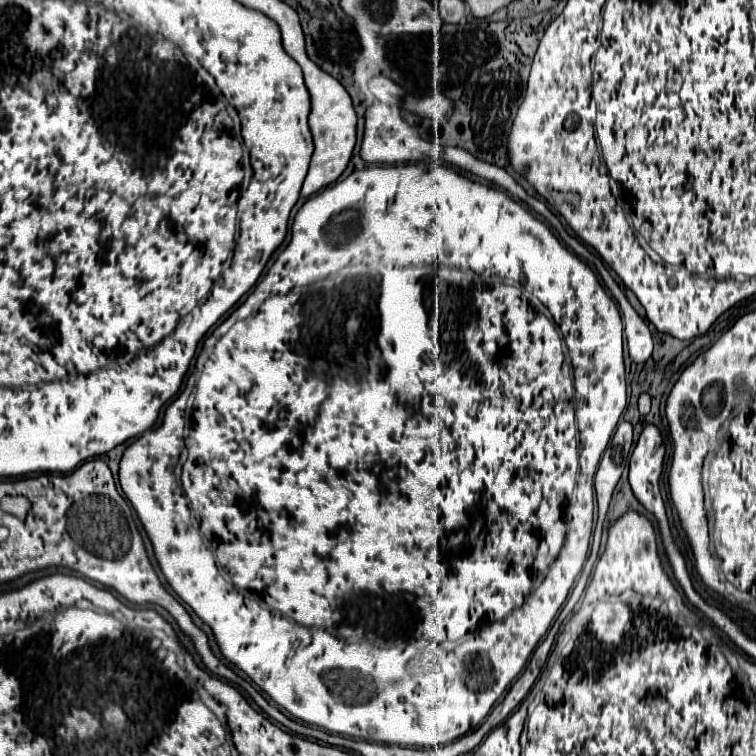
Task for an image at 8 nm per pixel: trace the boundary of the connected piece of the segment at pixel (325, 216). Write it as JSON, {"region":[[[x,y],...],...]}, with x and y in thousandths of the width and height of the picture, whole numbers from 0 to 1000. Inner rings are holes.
{"region":[[[560,212],[560,213],[561,213],[561,214],[553,214],[553,217],[536,217],[536,218],[528,218],[528,220],[522,220],[522,218],[491,218],[491,220],[487,220],[487,221],[484,221],[484,222],[483,222],[483,224],[480,224],[480,225],[471,225],[471,228],[466,228],[466,230],[463,230],[463,233],[460,233],[460,235],[455,235],[455,238],[450,238],[450,241],[447,241],[447,243],[442,243],[442,246],[434,246],[434,249],[429,249],[429,251],[426,251],[426,254],[421,254],[421,257],[418,257],[418,259],[415,259],[415,262],[410,262],[410,265],[407,265],[407,267],[405,267],[405,270],[402,270],[402,272],[399,272],[399,275],[397,275],[397,278],[394,278],[394,280],[392,280],[392,286],[389,286],[389,296],[386,296],[386,315],[384,315],[384,323],[381,323],[381,325],[378,325],[378,328],[376,328],[376,331],[373,331],[373,333],[370,333],[370,336],[368,336],[368,341],[365,341],[365,344],[362,344],[362,349],[360,349],[360,352],[357,352],[357,357],[354,357],[354,362],[352,362],[352,365],[349,365],[349,370],[347,370],[347,373],[344,373],[344,376],[341,376],[341,378],[339,378],[339,384],[336,384],[336,386],[333,386],[333,389],[331,389],[331,394],[328,394],[328,399],[323,399],[323,402],[320,402],[320,405],[315,405],[315,407],[312,407],[312,413],[310,413],[310,415],[307,415],[307,423],[302,423],[302,429],[307,429],[307,434],[302,434],[302,439],[296,439],[296,444],[291,444],[291,450],[288,450],[288,452],[286,452],[286,460],[280,460],[280,471],[275,471],[275,481],[270,481],[270,492],[267,492],[267,497],[265,497],[265,500],[262,500],[262,505],[259,505],[259,521],[257,521],[257,532],[254,532],[254,540],[249,540],[249,524],[251,524],[251,511],[249,511],[249,513],[246,513],[246,516],[243,516],[243,519],[241,519],[241,521],[238,521],[238,524],[235,524],[235,526],[233,526],[233,529],[230,529],[230,532],[228,532],[228,534],[225,534],[225,537],[222,537],[222,545],[220,545],[220,550],[217,550],[217,556],[214,556],[214,563],[212,563],[212,566],[209,566],[209,569],[198,569],[198,571],[190,571],[190,574],[188,574],[188,577],[185,577],[185,579],[180,579],[180,582],[177,582],[177,585],[175,585],[175,587],[172,587],[172,590],[169,590],[169,593],[167,593],[167,595],[164,595],[164,601],[161,601],[161,608],[159,608],[159,624],[156,624],[156,632],[159,632],[159,643],[161,643],[161,648],[164,648],[164,656],[167,656],[167,659],[169,659],[169,661],[172,661],[172,667],[175,667],[175,672],[177,672],[177,675],[180,675],[180,680],[183,680],[183,685],[185,685],[185,690],[188,690],[188,696],[190,696],[190,701],[193,701],[193,706],[196,706],[196,712],[198,712],[198,717],[201,717],[201,722],[204,722],[204,735],[206,735],[206,741],[209,741],[209,749],[212,749],[212,754],[214,754],[214,759],[217,759],[217,765],[220,765],[220,770],[222,770],[222,772],[225,772],[225,778],[228,778],[228,780],[230,780],[230,783],[233,783],[233,786],[235,786],[235,788],[238,788],[238,791],[241,791],[241,794],[243,794],[243,796],[246,796],[246,799],[249,799],[249,802],[251,802],[251,804],[254,804],[254,807],[257,807],[257,810],[259,810],[259,812],[262,812],[262,817],[265,817],[265,820],[267,820],[267,823],[270,823],[270,825],[275,825],[275,828],[278,828],[278,831],[280,831],[280,839],[283,839],[283,847],[286,847],[286,852],[288,852],[288,857],[291,857],[291,862],[294,862],[294,868],[296,868],[296,870],[299,870],[299,873],[302,873],[302,876],[307,876],[307,878],[310,878],[310,881],[315,881],[315,884],[317,884],[317,886],[320,886],[320,889],[325,889],[325,892],[328,892],[328,894],[331,894],[331,897],[333,897],[333,899],[336,899],[336,902],[339,902],[339,905],[341,905],[341,907],[344,907],[344,910],[347,910],[347,913],[349,913],[349,915],[352,915],[352,918],[354,918],[354,921],[357,921],[357,923],[360,923],[360,926],[362,926],[362,929],[365,929],[365,931],[368,931],[368,934],[370,934],[370,937],[376,937],[376,939],[381,939],[381,944],[384,944],[384,947],[389,947],[389,950],[392,950],[392,952],[399,952],[399,955],[405,955],[405,958],[415,958],[415,960],[423,960],[423,963],[429,963],[429,966],[431,966],[431,968],[433,968],[433,970],[435,970],[435,968],[437,968],[437,970],[435,970],[435,971],[442,971],[442,972],[447,972],[447,974],[454,974],[454,972],[450,972],[450,971],[458,971],[458,974],[455,974],[455,976],[463,976],[463,979],[481,979],[481,980],[483,980],[483,981],[489,981],[489,983],[497,983],[497,984],[505,984],[505,985],[517,985],[517,987],[519,987],[519,985],[522,985],[522,987],[556,987],[556,989],[566,989],[566,987],[587,987],[587,984],[595,984],[595,981],[601,981],[601,979],[606,979],[606,976],[608,976],[608,974],[614,974],[614,971],[619,971],[619,970],[620,970],[620,968],[624,968],[624,966],[630,966],[630,964],[631,964],[631,963],[632,963],[632,962],[634,962],[634,960],[635,960],[635,958],[638,958],[638,955],[640,955],[640,950],[644,950],[644,948],[646,948],[646,947],[647,947],[647,944],[648,944],[648,943],[649,943],[649,942],[651,942],[651,939],[652,939],[652,938],[653,938],[653,937],[655,937],[655,935],[656,935],[656,934],[657,934],[657,933],[659,933],[659,931],[660,931],[660,930],[656,930],[656,929],[659,929],[659,926],[660,926],[660,927],[661,927],[661,929],[663,929],[663,927],[664,927],[664,926],[665,926],[665,925],[667,925],[667,922],[668,922],[668,919],[669,919],[669,918],[671,918],[671,915],[672,915],[672,914],[673,914],[673,913],[675,913],[675,910],[677,910],[677,907],[679,907],[679,905],[680,905],[680,902],[683,902],[683,901],[681,901],[681,899],[685,899],[685,898],[683,898],[683,897],[688,897],[688,894],[690,894],[690,892],[693,892],[693,886],[696,886],[696,881],[698,881],[698,876],[701,876],[701,870],[704,870],[704,869],[701,869],[701,865],[706,865],[706,857],[709,857],[709,854],[713,854],[713,853],[714,853],[714,852],[716,852],[716,851],[717,851],[717,849],[718,849],[718,848],[720,848],[720,844],[721,844],[721,843],[722,843],[722,841],[724,841],[724,837],[725,837],[725,836],[726,836],[726,833],[728,833],[728,832],[729,832],[729,829],[730,829],[730,828],[731,828],[731,824],[733,824],[733,823],[734,823],[734,821],[735,821],[735,819],[737,819],[737,816],[735,816],[735,815],[738,815],[738,812],[739,812],[739,811],[741,811],[741,810],[742,810],[742,807],[743,807],[743,806],[745,806],[745,803],[746,803],[746,802],[747,802],[747,800],[749,800],[749,799],[750,799],[750,798],[751,798],[751,799],[755,799],[755,798],[757,798],[757,799],[759,799],[759,800],[758,800],[758,802],[759,802],[759,803],[758,803],[758,807],[757,807],[757,810],[758,810],[758,808],[759,808],[759,804],[761,804],[761,802],[762,802],[762,800],[763,800],[763,798],[765,798],[765,796],[766,796],[766,795],[767,795],[767,792],[769,792],[769,791],[770,791],[770,788],[771,788],[771,786],[772,786],[772,780],[774,780],[774,779],[775,779],[775,775],[778,775],[778,772],[779,772],[779,770],[780,770],[780,766],[782,766],[782,761],[783,761],[783,755],[784,755],[784,750],[786,750],[786,747],[787,747],[787,746],[783,746],[783,745],[779,745],[779,742],[778,742],[778,737],[779,737],[779,734],[780,734],[780,730],[782,730],[782,722],[783,722],[783,714],[784,714],[784,704],[783,704],[783,688],[784,688],[784,702],[786,702],[786,664],[783,664],[783,661],[786,661],[786,630],[787,630],[787,626],[788,626],[788,623],[790,623],[790,618],[791,618],[791,611],[794,611],[794,603],[796,603],[796,598],[799,598],[799,593],[802,593],[802,590],[804,590],[804,585],[807,585],[807,577],[810,577],[810,574],[812,574],[812,566],[815,566],[815,561],[817,561],[817,556],[820,556],[820,550],[823,550],[823,545],[825,545],[825,544],[827,544],[827,541],[828,541],[828,538],[829,538],[829,505],[828,505],[828,497],[827,497],[827,483],[825,483],[825,474],[824,474],[824,427],[823,427],[823,423],[820,423],[820,413],[817,413],[817,405],[815,405],[815,399],[812,399],[812,397],[810,397],[810,392],[807,392],[807,389],[804,389],[804,386],[802,386],[802,381],[799,381],[799,378],[796,378],[796,376],[794,376],[794,373],[791,373],[791,368],[788,368],[788,362],[786,362],[786,360],[783,360],[783,354],[780,354],[780,352],[778,352],[778,349],[772,349],[772,347],[770,347],[770,344],[767,344],[767,341],[765,341],[765,339],[762,339],[762,336],[757,336],[757,333],[754,333],[754,331],[751,331],[751,328],[749,328],[749,325],[743,325],[743,323],[741,323],[741,320],[738,320],[738,315],[735,315],[735,312],[733,312],[733,310],[730,310],[730,307],[728,307],[728,302],[725,302],[725,299],[722,299],[722,296],[720,296],[720,294],[714,294],[714,291],[712,291],[712,288],[706,288],[706,286],[704,286],[704,280],[701,280],[701,278],[696,278],[696,275],[693,275],[693,272],[690,272],[690,270],[685,270],[685,267],[683,267],[683,265],[680,265],[680,262],[675,262],[675,259],[672,259],[672,257],[667,257],[667,254],[664,254],[664,251],[656,251],[656,249],[646,249],[646,246],[638,246],[638,243],[630,243],[630,241],[624,241],[624,238],[619,238],[619,235],[614,235],[614,233],[608,233],[608,230],[606,230],[606,228],[601,228],[601,225],[595,225],[595,222],[593,222],[593,220],[587,220],[587,217],[582,217],[582,213],[577,213],[577,214],[562,214],[562,213],[569,213],[569,212]],[[458,352],[463,352],[463,362],[460,362],[460,365],[458,365],[458,370],[455,370],[455,373],[458,373],[458,381],[455,381],[455,378],[452,378],[452,376],[450,376],[450,373],[447,373],[447,370],[442,370],[442,373],[429,373],[429,370],[431,370],[431,368],[439,368],[439,365],[444,365],[444,362],[447,362],[447,360],[450,360],[450,357],[452,357],[452,354],[458,354]],[[714,407],[720,407],[720,410],[730,410],[730,418],[728,418],[728,421],[730,421],[730,423],[733,423],[733,426],[730,426],[730,423],[728,423],[728,421],[725,421],[725,415],[720,415],[720,413],[717,413],[717,410],[714,410]],[[733,429],[735,429],[735,431],[738,431],[738,434],[741,434],[741,439],[743,439],[743,444],[746,444],[746,455],[749,455],[749,460],[751,460],[751,468],[746,468],[746,463],[743,463],[743,450],[738,450],[738,447],[728,447],[728,437],[730,437],[730,439],[735,439],[735,437],[733,437],[733,434],[735,434],[735,431],[733,431]],[[243,561],[254,561],[254,563],[249,563],[249,582],[243,582]],[[590,569],[593,569],[593,577],[590,577],[590,579],[587,579],[587,587],[585,587],[585,585],[582,585],[582,577],[585,577],[585,574],[587,574],[587,571],[590,571]],[[243,590],[246,590],[246,598],[249,598],[249,601],[246,601],[246,611],[243,611],[243,616],[241,616],[241,632],[238,632],[238,640],[235,640],[235,635],[233,635],[233,627],[230,627],[230,619],[233,619],[233,614],[235,614],[235,606],[238,606],[238,598],[241,598],[241,593],[243,593]],[[254,675],[257,675],[257,685],[259,685],[259,690],[262,690],[262,698],[257,698],[257,696],[254,696],[254,680],[251,680],[251,677],[254,677]],[[587,849],[603,849],[603,852],[606,852],[606,854],[603,854],[603,857],[601,857],[601,860],[590,860],[590,857],[585,857],[585,852],[587,852]]]}

